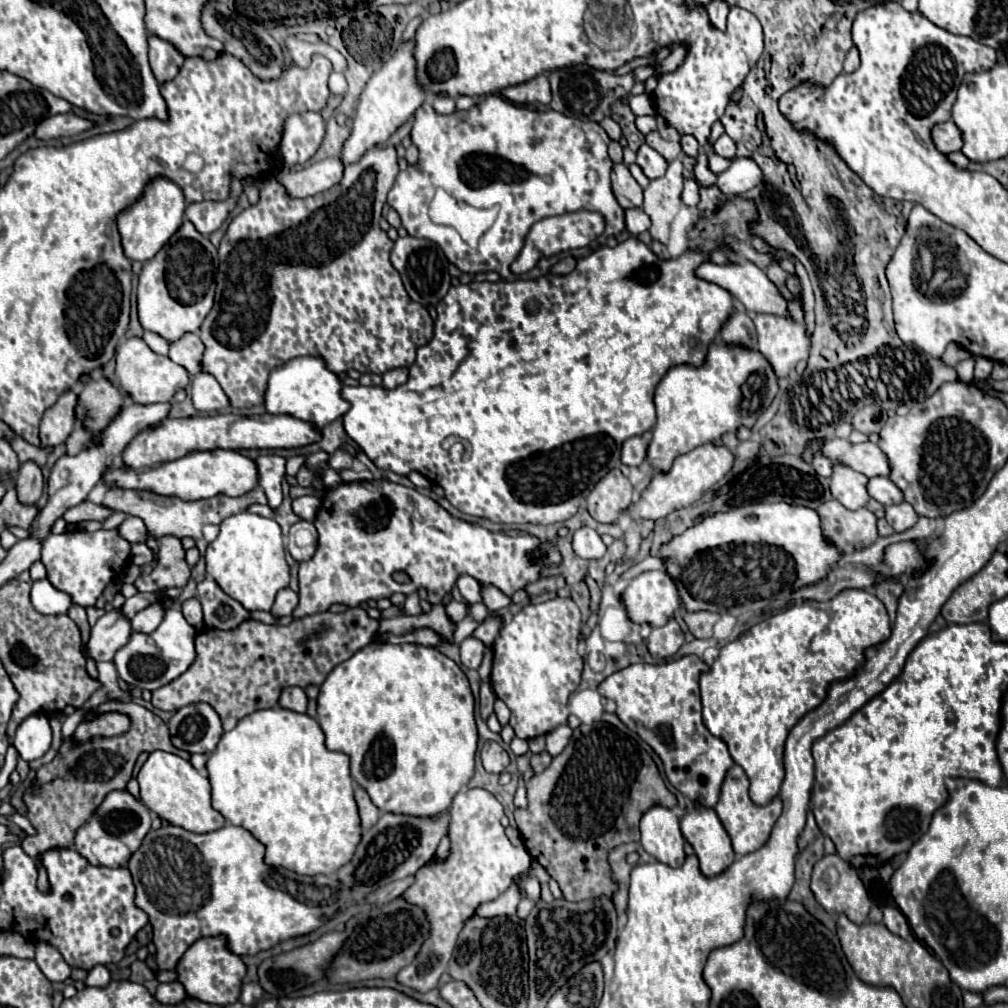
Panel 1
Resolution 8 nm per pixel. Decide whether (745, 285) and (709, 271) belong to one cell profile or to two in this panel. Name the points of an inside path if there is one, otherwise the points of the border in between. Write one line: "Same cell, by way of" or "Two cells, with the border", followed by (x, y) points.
Same cell, by way of (727, 274)

